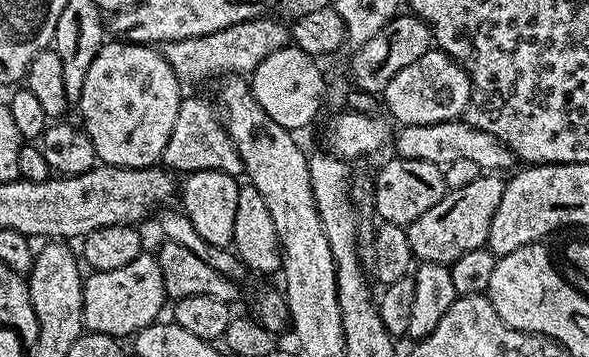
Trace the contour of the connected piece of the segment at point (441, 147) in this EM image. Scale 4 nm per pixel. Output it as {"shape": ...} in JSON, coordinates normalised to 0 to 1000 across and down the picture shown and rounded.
{"shape":[[[783,333],[745,339],[739,350],[676,353],[664,401],[669,415],[674,409],[672,431],[679,443],[698,451],[732,451],[732,462],[750,473],[766,462],[766,451],[781,451],[791,440],[806,451],[806,462],[813,462],[823,485],[857,485],[866,476],[862,468],[874,457],[874,437],[866,412],[857,412],[827,373],[806,361]]]}

